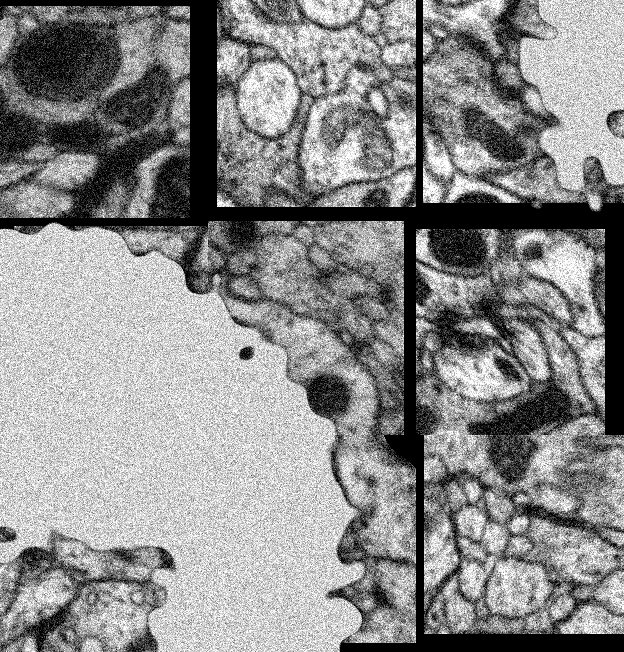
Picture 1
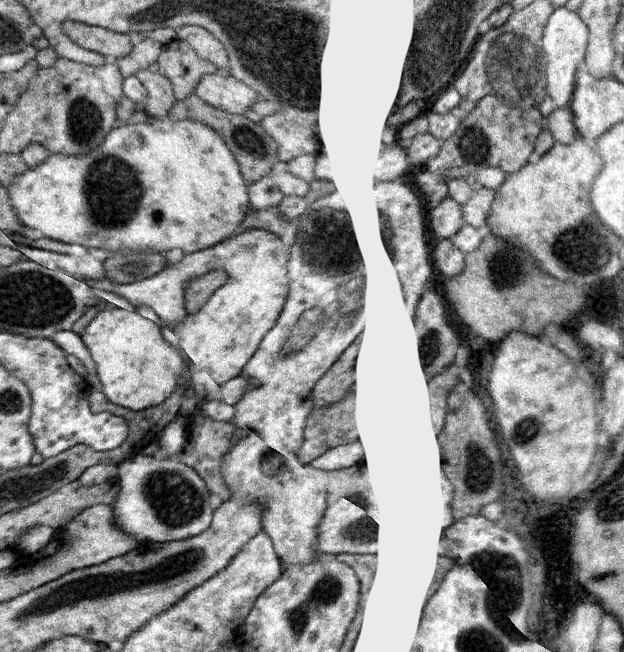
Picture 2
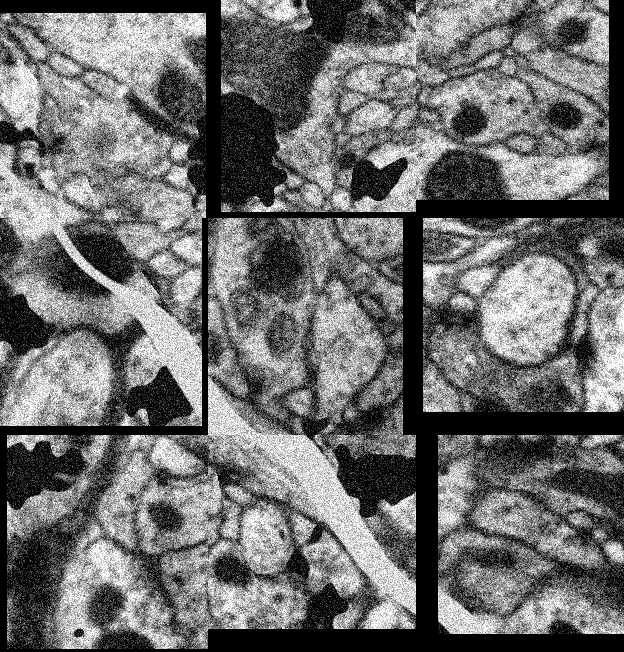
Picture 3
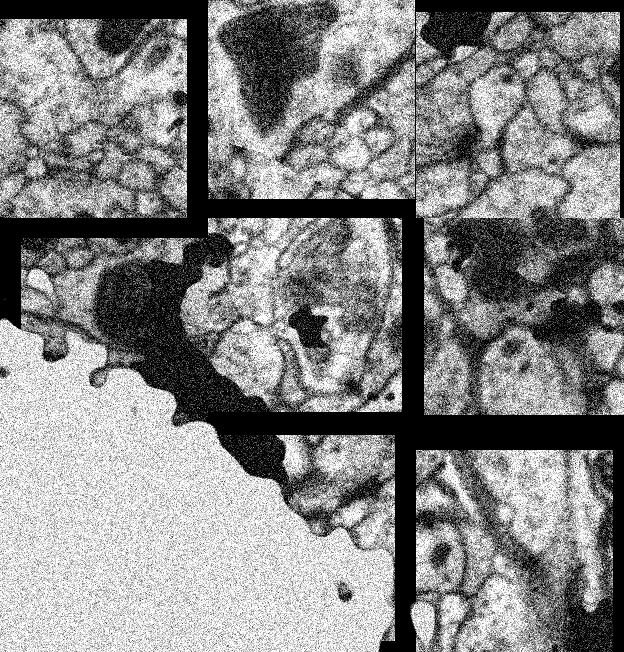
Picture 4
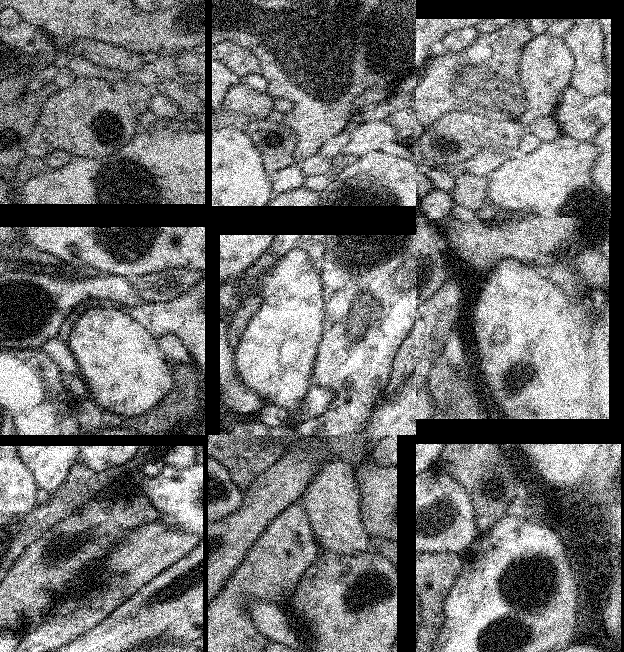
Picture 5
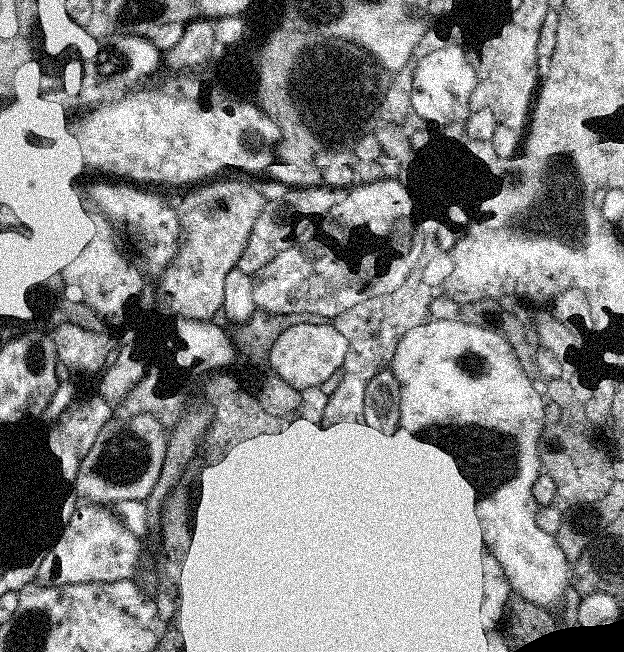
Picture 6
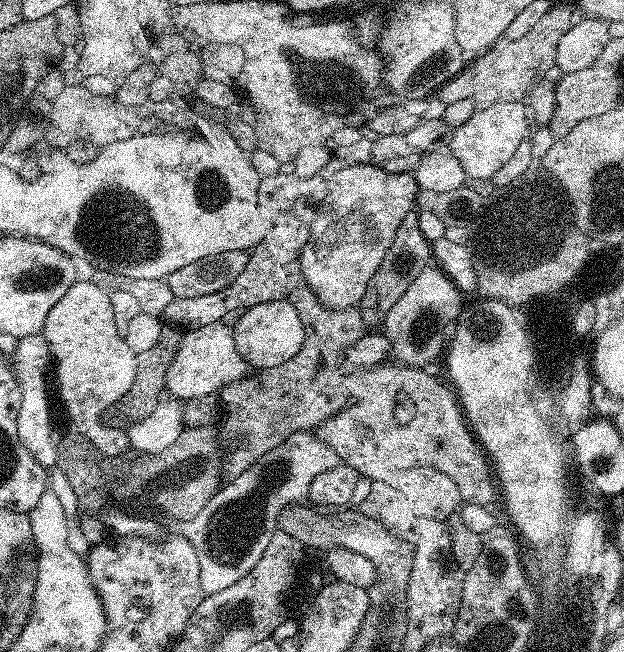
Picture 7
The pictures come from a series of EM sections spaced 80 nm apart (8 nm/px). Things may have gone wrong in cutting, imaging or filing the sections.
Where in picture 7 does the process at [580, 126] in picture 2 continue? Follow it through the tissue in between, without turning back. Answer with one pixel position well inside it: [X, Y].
[601, 89]

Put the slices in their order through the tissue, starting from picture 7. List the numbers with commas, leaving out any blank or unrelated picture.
7, 1, 6, 4, 3, 5, 2

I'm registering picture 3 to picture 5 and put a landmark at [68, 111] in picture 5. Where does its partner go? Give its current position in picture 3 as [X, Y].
[503, 102]

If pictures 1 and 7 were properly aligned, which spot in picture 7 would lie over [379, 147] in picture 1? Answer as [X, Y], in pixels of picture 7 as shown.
[370, 236]

